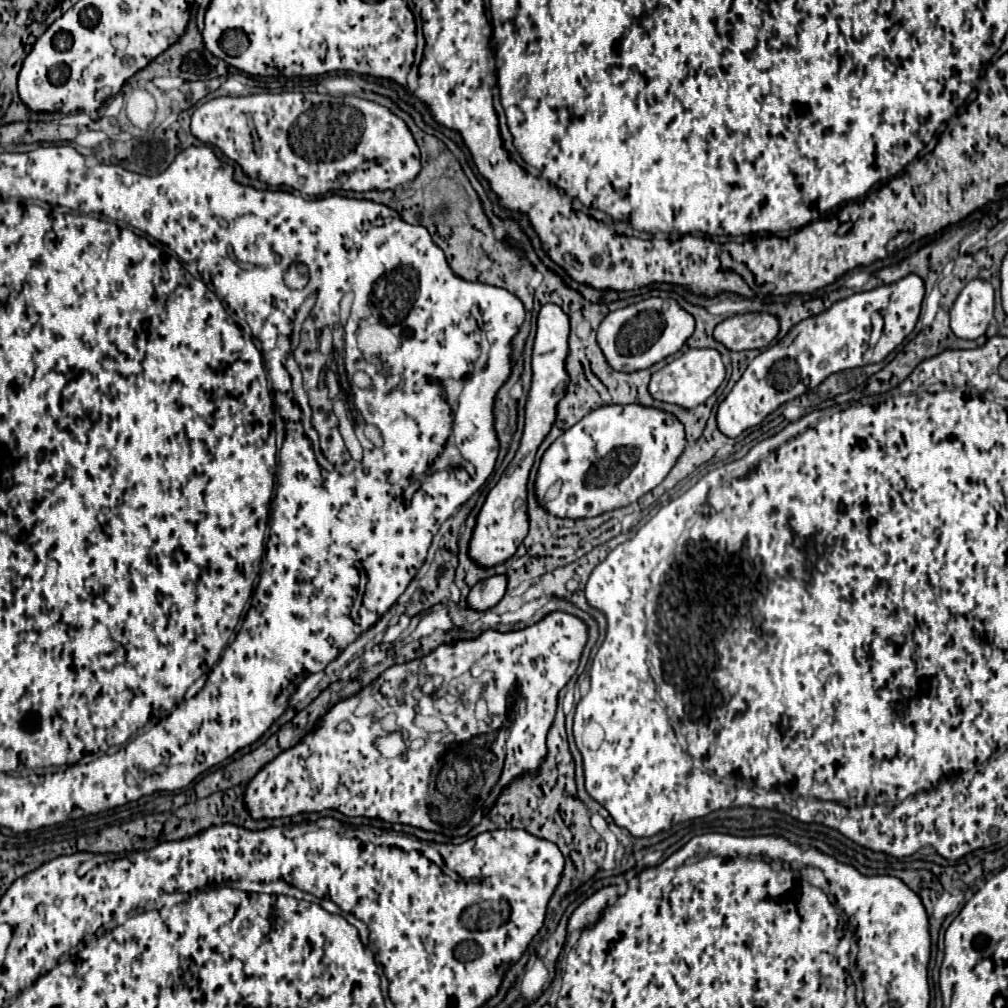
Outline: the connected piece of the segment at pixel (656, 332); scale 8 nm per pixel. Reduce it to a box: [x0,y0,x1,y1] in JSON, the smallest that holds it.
[597,296,695,372]

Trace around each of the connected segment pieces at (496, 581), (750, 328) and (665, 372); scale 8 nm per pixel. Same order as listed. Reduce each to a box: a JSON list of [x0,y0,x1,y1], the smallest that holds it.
[[467,574,507,610],[715,312,779,350],[649,348,727,408]]

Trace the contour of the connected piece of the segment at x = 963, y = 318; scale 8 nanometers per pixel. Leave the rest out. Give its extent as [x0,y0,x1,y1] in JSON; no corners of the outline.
[951,278,995,340]

